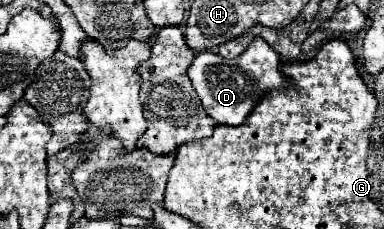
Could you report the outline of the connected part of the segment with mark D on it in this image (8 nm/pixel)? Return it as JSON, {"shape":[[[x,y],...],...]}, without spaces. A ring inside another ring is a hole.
{"shape":[[[260,37],[252,39],[248,49],[234,59],[224,59],[218,53],[202,51],[188,67],[188,77],[202,101],[204,111],[222,125],[240,125],[256,107],[268,89],[286,89],[290,81],[280,73],[280,55]]]}

